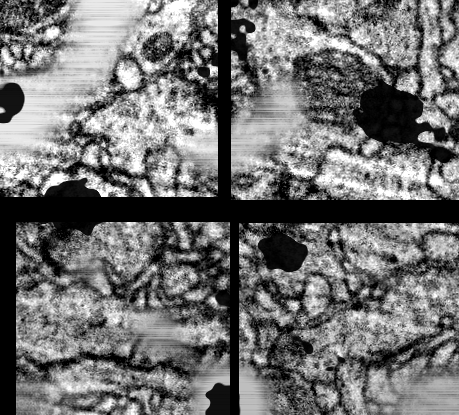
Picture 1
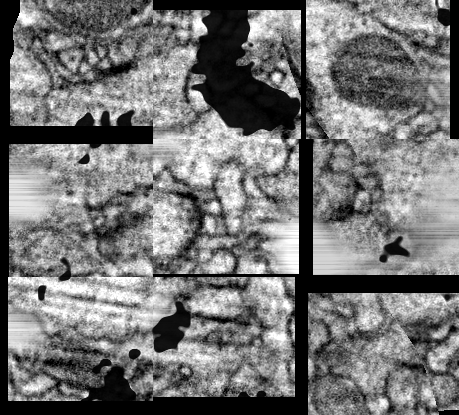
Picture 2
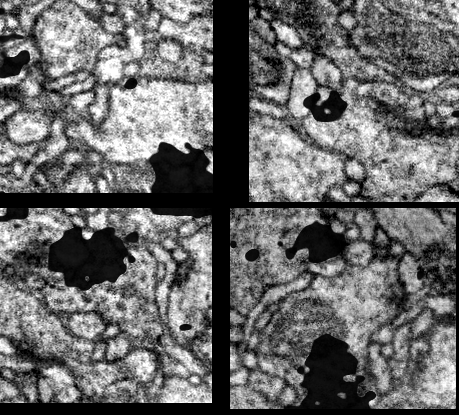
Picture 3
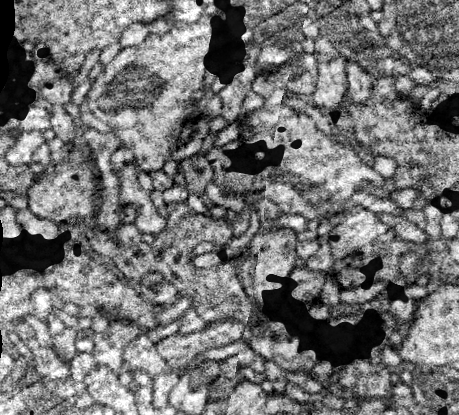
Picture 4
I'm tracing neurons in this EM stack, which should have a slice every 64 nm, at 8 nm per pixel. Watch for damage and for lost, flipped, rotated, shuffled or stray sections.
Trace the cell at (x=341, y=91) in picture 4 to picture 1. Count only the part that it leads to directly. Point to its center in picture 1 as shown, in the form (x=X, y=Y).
(x=129, y=75)

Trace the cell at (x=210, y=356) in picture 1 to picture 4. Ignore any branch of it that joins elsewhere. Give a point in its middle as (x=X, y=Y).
(x=216, y=295)

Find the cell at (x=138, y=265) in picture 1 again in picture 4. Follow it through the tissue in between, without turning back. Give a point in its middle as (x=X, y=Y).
(x=360, y=230)

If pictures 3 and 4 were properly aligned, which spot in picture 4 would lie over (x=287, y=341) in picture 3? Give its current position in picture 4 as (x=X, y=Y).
(x=116, y=96)

